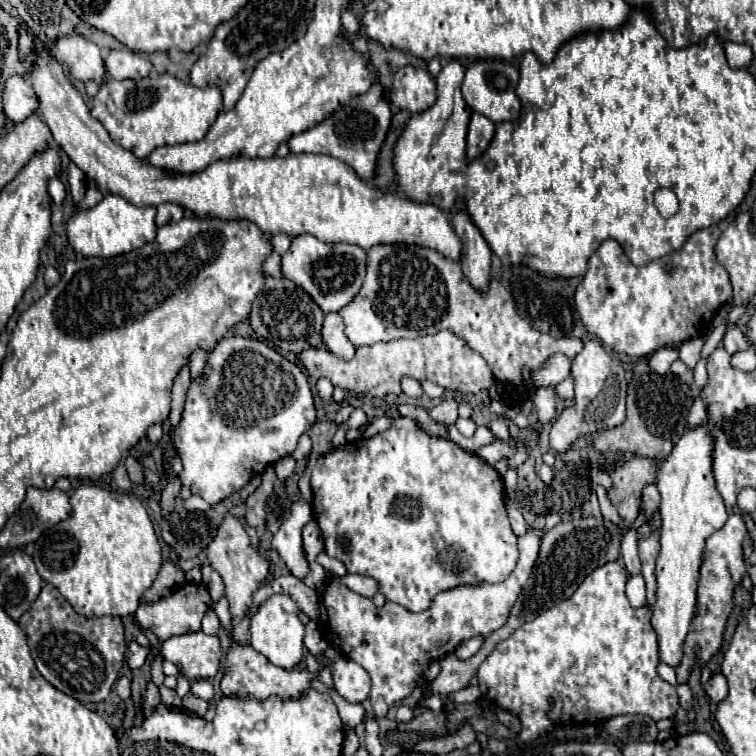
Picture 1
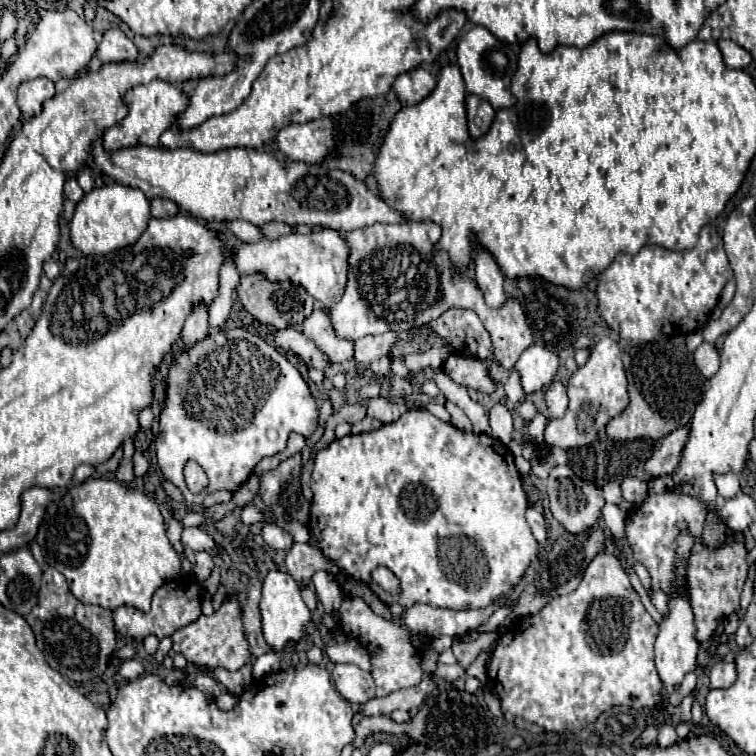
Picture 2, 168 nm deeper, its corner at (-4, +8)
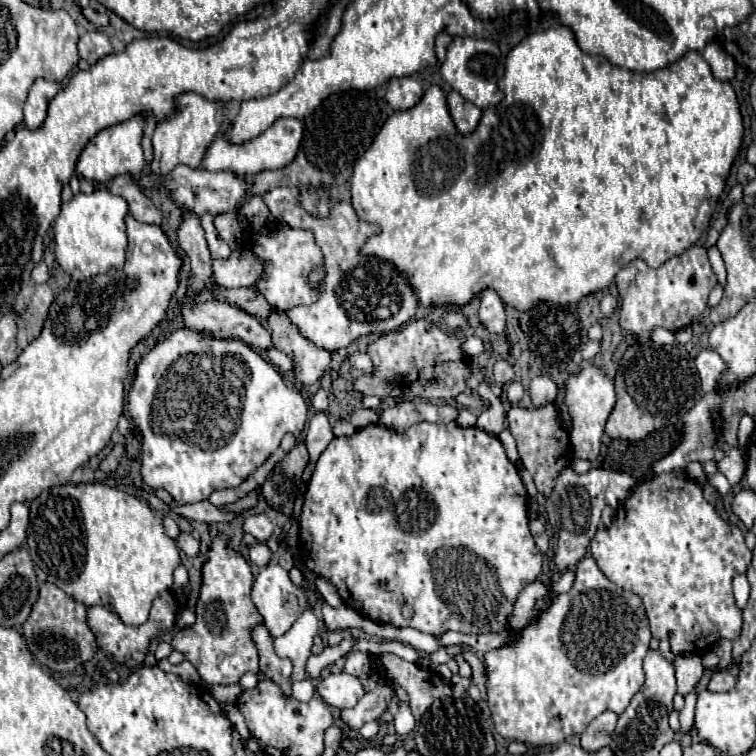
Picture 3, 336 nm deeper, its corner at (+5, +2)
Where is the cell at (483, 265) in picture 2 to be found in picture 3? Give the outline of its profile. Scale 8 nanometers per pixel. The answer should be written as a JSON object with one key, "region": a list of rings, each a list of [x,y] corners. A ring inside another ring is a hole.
{"region":[[[484,289],[478,295],[480,299],[480,323],[490,331],[490,335],[502,335],[506,329],[504,303],[494,289]]]}

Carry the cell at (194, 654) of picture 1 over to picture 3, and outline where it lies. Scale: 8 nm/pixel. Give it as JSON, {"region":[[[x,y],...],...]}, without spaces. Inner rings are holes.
{"region":[[[218,535],[212,541],[212,549],[208,551],[208,561],[202,567],[202,575],[204,583],[196,605],[196,623],[180,629],[172,637],[170,645],[198,669],[206,687],[232,685],[238,683],[246,671],[260,673],[258,651],[248,633],[252,625],[262,621],[250,599],[252,571],[240,553],[228,549],[226,537]]]}

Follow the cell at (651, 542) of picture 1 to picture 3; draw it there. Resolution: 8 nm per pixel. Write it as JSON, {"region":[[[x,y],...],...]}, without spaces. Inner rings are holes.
{"region":[[[670,471],[670,473],[662,473],[658,477],[654,477],[652,481],[646,481],[642,485],[638,485],[632,495],[624,501],[624,511],[620,511],[620,515],[616,515],[616,519],[612,521],[612,525],[608,529],[598,529],[598,533],[594,535],[592,543],[590,543],[590,551],[592,551],[592,557],[596,559],[598,567],[602,569],[602,573],[616,585],[636,593],[642,603],[644,603],[644,609],[646,609],[646,615],[650,619],[650,631],[656,639],[670,639],[670,645],[672,645],[672,653],[674,655],[682,655],[682,653],[704,653],[708,651],[718,639],[730,639],[734,641],[736,635],[740,635],[740,629],[742,629],[742,613],[736,609],[734,605],[734,597],[732,597],[732,579],[734,575],[738,573],[746,573],[746,567],[748,567],[748,559],[746,555],[750,555],[752,551],[744,545],[744,535],[740,533],[740,529],[736,529],[734,525],[726,523],[720,519],[720,515],[714,511],[714,507],[704,501],[702,497],[702,489],[700,485],[696,485],[694,481],[690,481],[690,491],[684,491],[684,485],[686,485],[686,479],[678,473],[678,471]]]}

